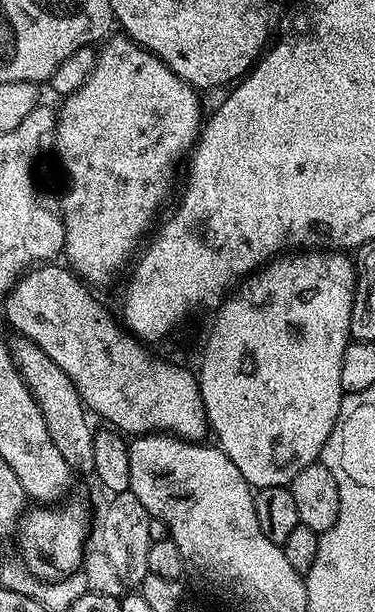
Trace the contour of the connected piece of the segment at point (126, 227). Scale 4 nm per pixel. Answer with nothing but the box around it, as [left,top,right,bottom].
[53,35,205,286]

